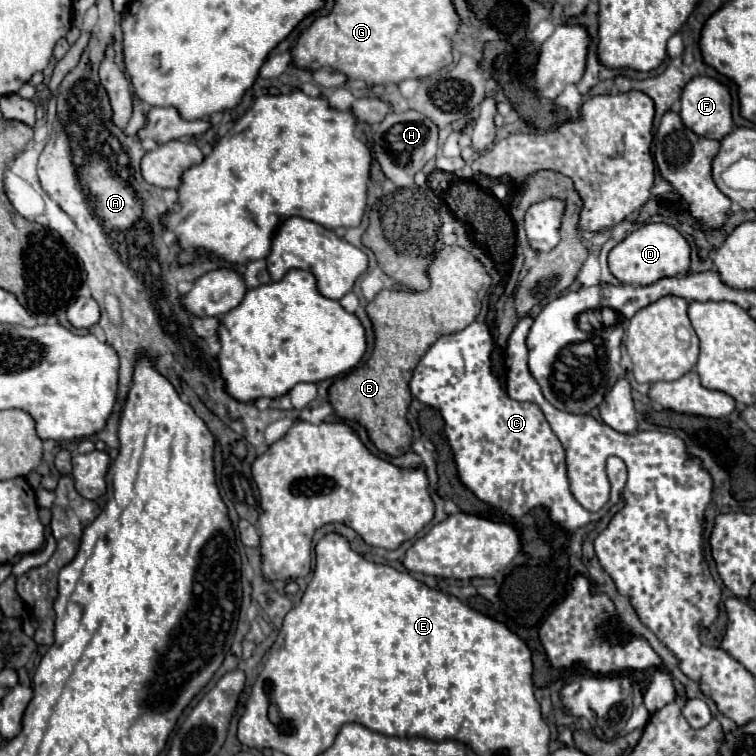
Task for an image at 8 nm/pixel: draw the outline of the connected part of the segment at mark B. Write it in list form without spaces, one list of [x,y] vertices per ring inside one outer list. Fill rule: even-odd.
[[[444,246],[430,266],[430,288],[414,292],[408,288],[382,290],[370,304],[368,316],[376,332],[376,346],[370,360],[330,386],[330,402],[340,418],[366,426],[378,450],[402,456],[412,446],[412,428],[406,420],[412,394],[408,382],[422,354],[442,336],[454,334],[476,320],[482,308],[480,290],[492,286],[484,264],[460,246]]]

